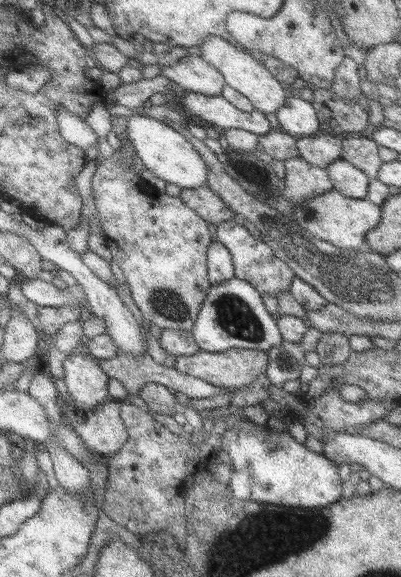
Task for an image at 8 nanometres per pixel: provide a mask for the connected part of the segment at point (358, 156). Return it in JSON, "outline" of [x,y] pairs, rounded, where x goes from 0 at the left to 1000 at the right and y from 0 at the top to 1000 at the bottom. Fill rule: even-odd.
{"outline":[[[855,239],[850,274],[900,293],[923,312],[940,310],[955,282],[943,256],[920,239]]]}

